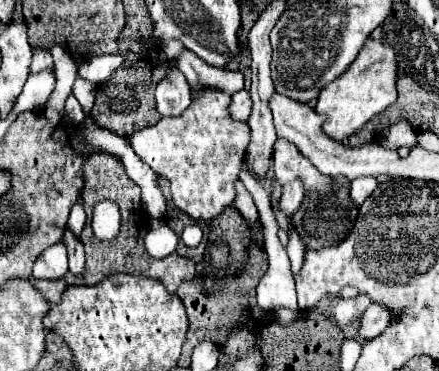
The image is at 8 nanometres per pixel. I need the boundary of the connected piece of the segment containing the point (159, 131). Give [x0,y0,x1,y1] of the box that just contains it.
[129,89,249,221]

